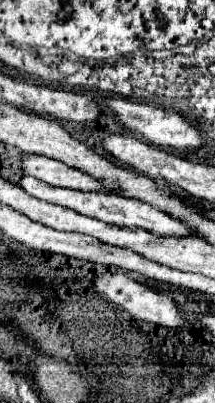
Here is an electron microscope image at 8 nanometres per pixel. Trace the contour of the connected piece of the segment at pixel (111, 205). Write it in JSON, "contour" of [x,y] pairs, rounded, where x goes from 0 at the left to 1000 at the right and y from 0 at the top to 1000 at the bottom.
{"contour":[[[107,437],[88,462],[135,481],[135,486],[163,486],[200,501],[237,501],[237,506],[274,506],[274,511],[302,511],[302,516],[330,516],[367,531],[395,531],[395,536],[433,536],[451,546],[479,546],[479,551],[507,551],[507,556],[544,556],[544,561],[591,561],[591,566],[674,566],[674,571],[702,571],[721,581],[805,581],[805,586],[860,586],[860,581],[898,581],[888,571],[860,571],[860,561],[842,561],[842,551],[823,551],[814,541],[786,541],[786,531],[674,506],[674,501],[647,501],[647,496],[619,496],[619,491],[581,491],[581,486],[544,486],[544,481],[488,481],[488,476],[377,476],[377,471],[321,471],[321,467],[265,467],[265,462],[228,462],[153,437]]]}

